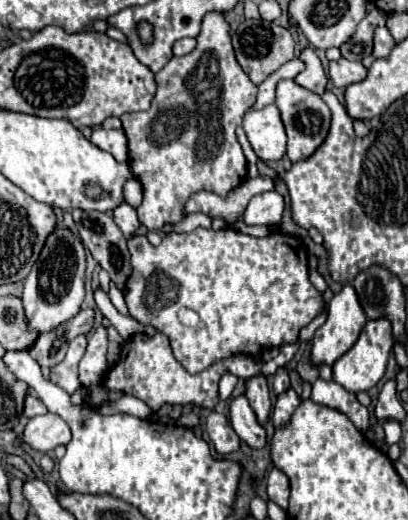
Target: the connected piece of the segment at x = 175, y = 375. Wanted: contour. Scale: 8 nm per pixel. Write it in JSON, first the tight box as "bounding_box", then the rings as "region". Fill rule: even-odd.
{"bounding_box":[103,311,327,411],"region":[[[323,311],[319,317],[315,317],[309,325],[305,325],[299,333],[299,339],[291,345],[283,345],[279,349],[279,355],[273,357],[271,361],[255,361],[253,357],[248,355],[234,355],[233,357],[223,359],[223,361],[217,361],[215,365],[211,365],[209,369],[205,369],[203,373],[197,373],[197,375],[191,375],[183,369],[183,365],[173,357],[173,351],[169,347],[169,341],[165,335],[161,333],[155,333],[151,339],[137,339],[137,341],[127,341],[123,345],[123,353],[121,353],[121,359],[115,367],[111,367],[103,379],[103,389],[107,391],[121,391],[125,395],[133,395],[141,401],[145,401],[153,411],[159,411],[163,405],[187,405],[187,403],[193,403],[193,405],[199,405],[203,409],[213,409],[217,405],[217,383],[221,379],[225,371],[231,371],[235,373],[237,377],[241,379],[247,379],[247,377],[253,377],[253,375],[273,375],[279,367],[287,365],[293,355],[297,353],[299,349],[299,343],[303,341],[311,341],[311,337],[315,335],[315,331],[325,323],[327,319],[327,313]],[[233,362],[240,362],[240,369],[233,369]]]}

